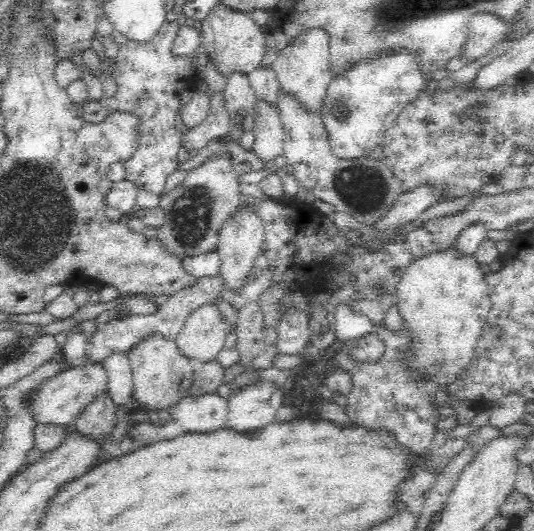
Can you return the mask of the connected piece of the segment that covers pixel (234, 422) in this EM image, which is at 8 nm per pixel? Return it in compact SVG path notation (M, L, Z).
M262 380L243 387L228 398L228 421L225 427L237 433L254 432L277 423L276 411L283 393L273 382Z

